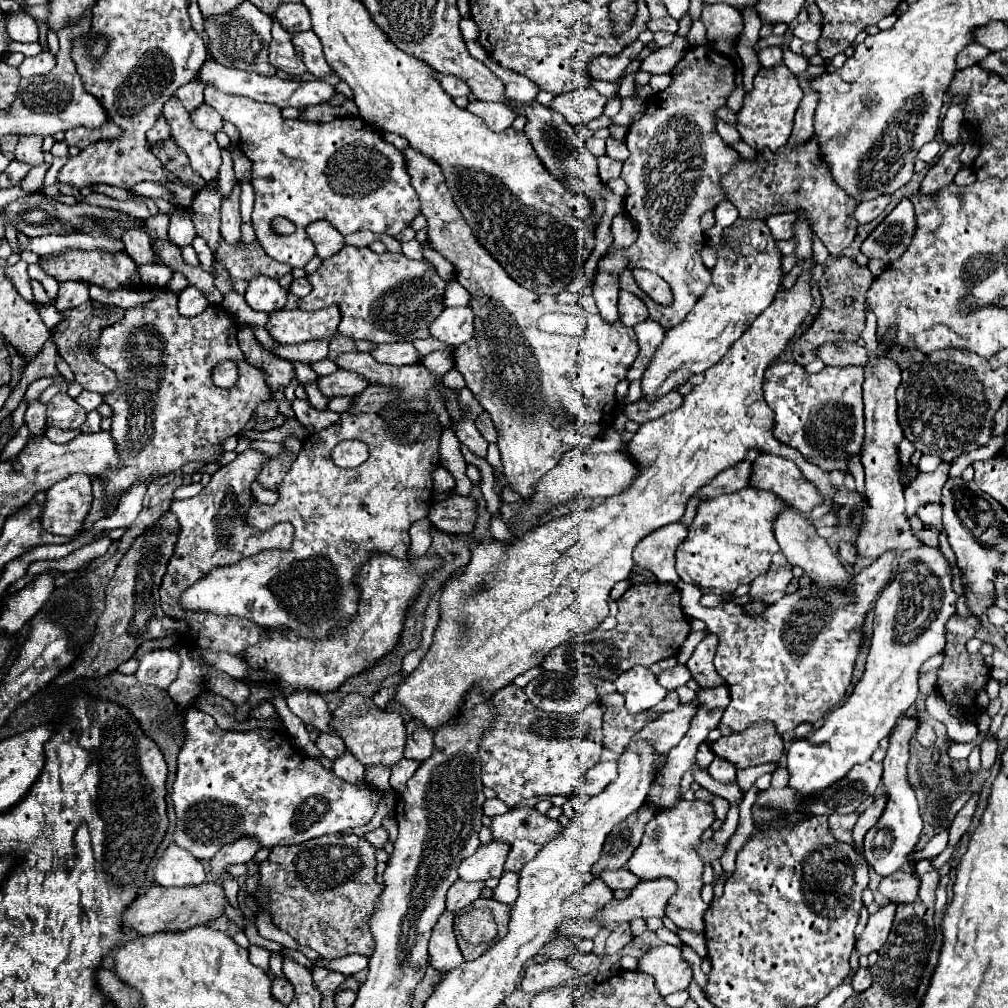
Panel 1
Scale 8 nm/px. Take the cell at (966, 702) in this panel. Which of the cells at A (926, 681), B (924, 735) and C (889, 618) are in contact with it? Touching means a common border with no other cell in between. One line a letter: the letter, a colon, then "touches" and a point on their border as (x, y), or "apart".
A: touches (935, 680)
B: apart
C: touches (945, 631)

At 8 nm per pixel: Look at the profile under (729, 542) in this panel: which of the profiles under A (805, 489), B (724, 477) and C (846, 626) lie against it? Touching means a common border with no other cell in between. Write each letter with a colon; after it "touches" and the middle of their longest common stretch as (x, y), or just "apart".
A: touches (770, 491)
B: touches (727, 493)
C: touches (693, 583)

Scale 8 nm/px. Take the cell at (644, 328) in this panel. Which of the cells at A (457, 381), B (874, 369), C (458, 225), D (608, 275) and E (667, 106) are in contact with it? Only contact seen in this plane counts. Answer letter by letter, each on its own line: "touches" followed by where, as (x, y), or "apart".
A: apart
B: apart
C: touches (637, 353)
D: apart
E: touches (657, 322)

